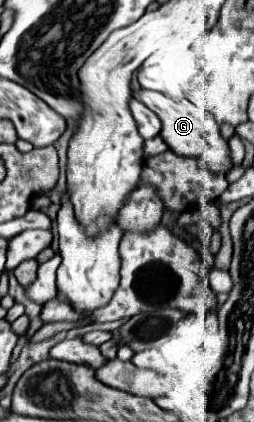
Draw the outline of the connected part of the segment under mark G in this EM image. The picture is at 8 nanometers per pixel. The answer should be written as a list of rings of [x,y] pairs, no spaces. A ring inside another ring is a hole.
[[[140,89],[140,91],[134,91],[134,97],[140,99],[146,107],[154,109],[154,113],[158,113],[160,121],[162,121],[162,131],[160,131],[160,137],[166,141],[166,145],[182,155],[182,157],[200,157],[204,159],[206,167],[212,171],[212,173],[218,173],[218,175],[226,175],[234,163],[232,163],[232,151],[230,151],[230,145],[228,141],[222,137],[220,129],[218,129],[218,123],[214,121],[214,117],[210,117],[210,111],[204,111],[204,109],[198,109],[194,103],[190,103],[188,99],[182,99],[182,101],[176,101],[164,93],[158,93],[158,91],[146,91],[146,89]]]

